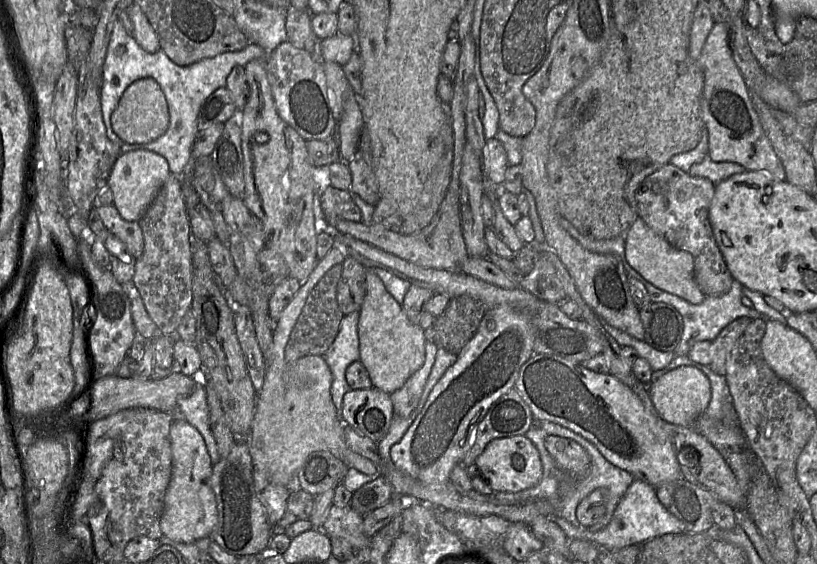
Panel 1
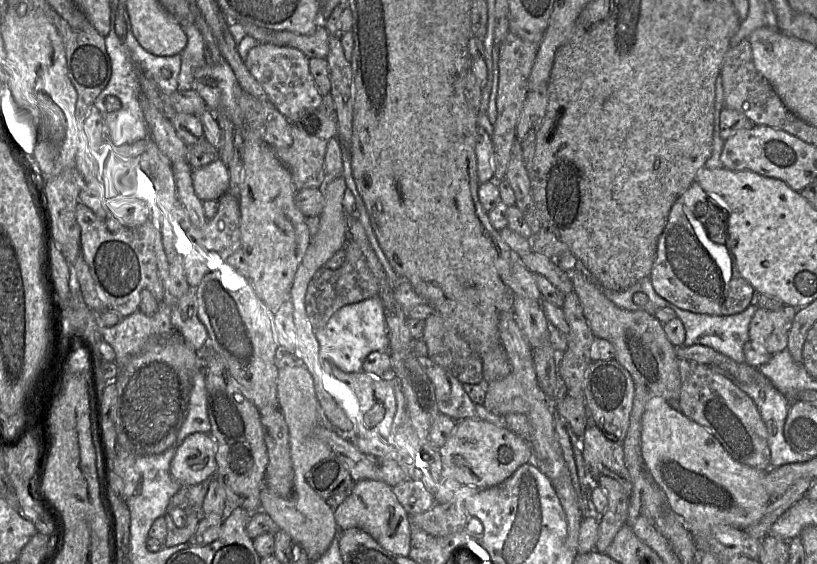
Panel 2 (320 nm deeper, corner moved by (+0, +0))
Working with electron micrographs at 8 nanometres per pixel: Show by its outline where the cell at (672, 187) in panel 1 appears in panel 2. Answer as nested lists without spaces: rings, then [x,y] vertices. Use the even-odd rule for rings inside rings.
[[[697,182],[676,200],[658,239],[650,280],[659,296],[682,310],[712,316],[733,315],[750,305],[754,288],[739,273],[734,256],[725,246],[724,232],[719,244],[714,244],[709,241],[700,219],[691,224],[684,213],[685,206],[698,212],[708,204],[720,207],[717,199],[709,199]]]

